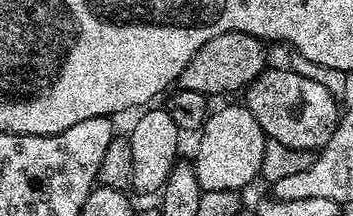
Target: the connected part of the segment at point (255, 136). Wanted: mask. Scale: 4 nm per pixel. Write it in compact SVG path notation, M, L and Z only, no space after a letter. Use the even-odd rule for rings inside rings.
M244 104L227 105L219 110L216 108L202 125L197 139L199 143L193 166L203 191L241 191L254 178L258 178L267 138Z

